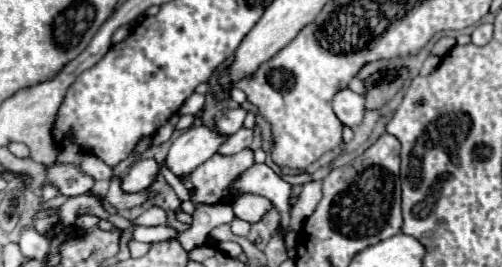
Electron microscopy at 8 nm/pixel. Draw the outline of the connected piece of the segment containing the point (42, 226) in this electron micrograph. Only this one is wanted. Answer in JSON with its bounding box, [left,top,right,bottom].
[34,211,58,233]

